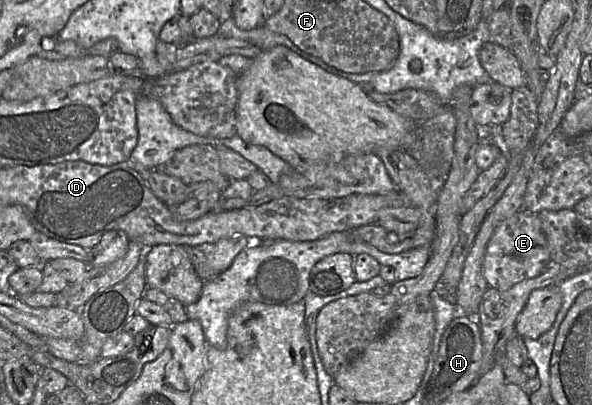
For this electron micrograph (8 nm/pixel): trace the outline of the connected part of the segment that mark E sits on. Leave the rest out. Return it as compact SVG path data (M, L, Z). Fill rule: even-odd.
M519 210L493 231L485 247L482 270L488 287L506 291L523 280L537 277L550 262L547 239L538 215Z

